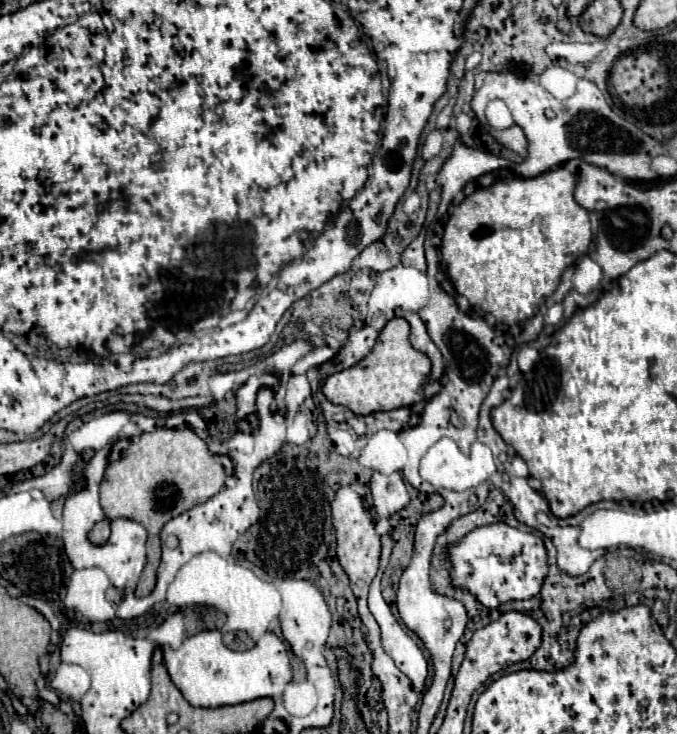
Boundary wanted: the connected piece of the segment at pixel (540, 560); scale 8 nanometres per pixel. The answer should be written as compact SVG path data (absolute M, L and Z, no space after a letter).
M494 523L470 531L450 549L450 563L454 585L474 593L478 601L490 609L512 599L530 599L538 595L548 575L548 559L542 539L506 523Z

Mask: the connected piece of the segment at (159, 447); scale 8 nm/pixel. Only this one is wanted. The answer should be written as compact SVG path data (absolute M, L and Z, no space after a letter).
M158 427L152 433L142 433L126 451L122 451L118 461L108 465L106 477L100 485L100 503L108 521L126 517L142 523L148 531L148 563L140 575L136 589L138 597L150 595L156 587L156 571L160 565L160 531L164 523L220 493L226 485L226 478L233 473L234 465L230 457L215 456L208 449L206 439L198 437L192 429L166 427Z

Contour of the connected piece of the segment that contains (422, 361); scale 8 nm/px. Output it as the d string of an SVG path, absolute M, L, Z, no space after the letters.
M392 319L380 331L374 349L354 367L330 375L322 387L328 401L348 407L356 415L392 411L410 407L424 399L424 385L430 375L430 359L416 351L408 341L410 325L404 319Z

